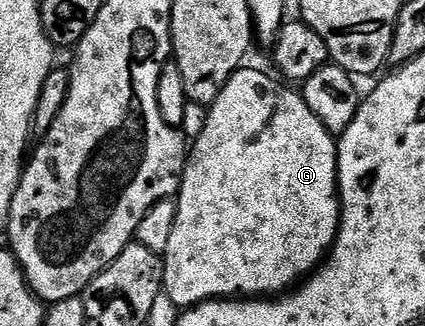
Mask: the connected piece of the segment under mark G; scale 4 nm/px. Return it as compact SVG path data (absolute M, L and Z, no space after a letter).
M238 69L231 75L223 91L219 91L213 104L208 106L203 131L188 150L185 174L181 177L181 187L175 198L177 214L174 217L170 242L163 254L163 292L178 307L192 307L214 299L261 299L266 295L280 295L296 286L306 275L312 274L333 248L333 241L337 238L337 224L341 221L337 187L337 141L334 134L327 132L323 123L315 119L315 111L307 107L304 96L298 90L297 93L293 90L296 88L277 81L272 81L267 74L260 73L257 69Z

